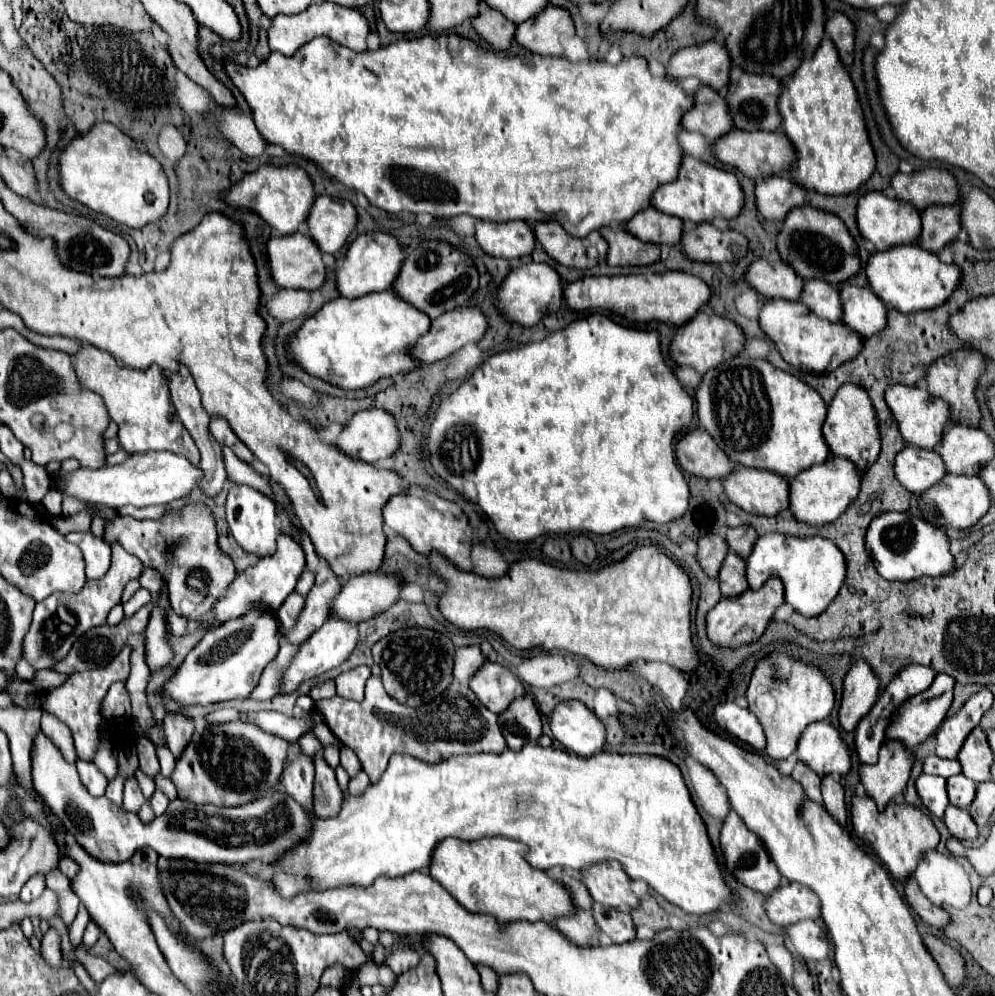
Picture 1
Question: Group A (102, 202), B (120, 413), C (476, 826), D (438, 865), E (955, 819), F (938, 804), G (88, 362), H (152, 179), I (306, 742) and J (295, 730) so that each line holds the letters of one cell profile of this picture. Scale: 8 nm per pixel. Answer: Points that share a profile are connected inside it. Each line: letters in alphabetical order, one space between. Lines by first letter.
A H
B G
C
D
E
F
I
J

